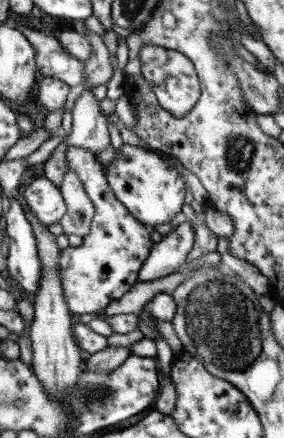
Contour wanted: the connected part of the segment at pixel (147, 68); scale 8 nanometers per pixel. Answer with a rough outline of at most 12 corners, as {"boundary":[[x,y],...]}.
{"boundary":[[142,48],[142,75],[175,119],[201,97],[194,62],[181,51]]}

